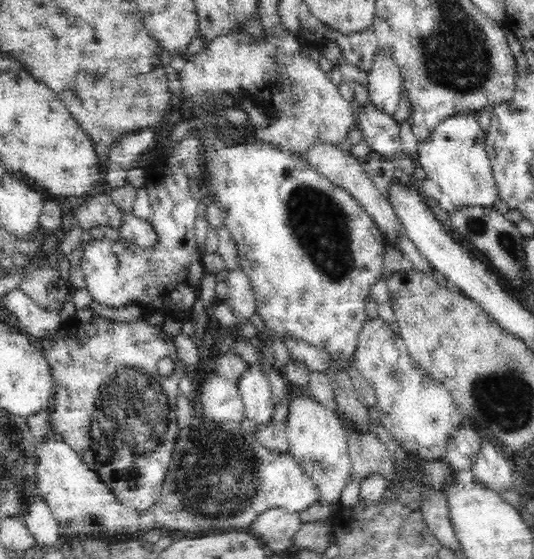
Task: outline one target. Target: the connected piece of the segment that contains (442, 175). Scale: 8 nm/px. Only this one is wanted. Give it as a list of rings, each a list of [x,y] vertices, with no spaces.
[[[476,112],[442,120],[430,136],[418,142],[416,159],[425,170],[426,179],[434,180],[457,209],[466,206],[493,208],[494,202],[499,200],[492,164],[486,153],[485,133],[478,126]]]

